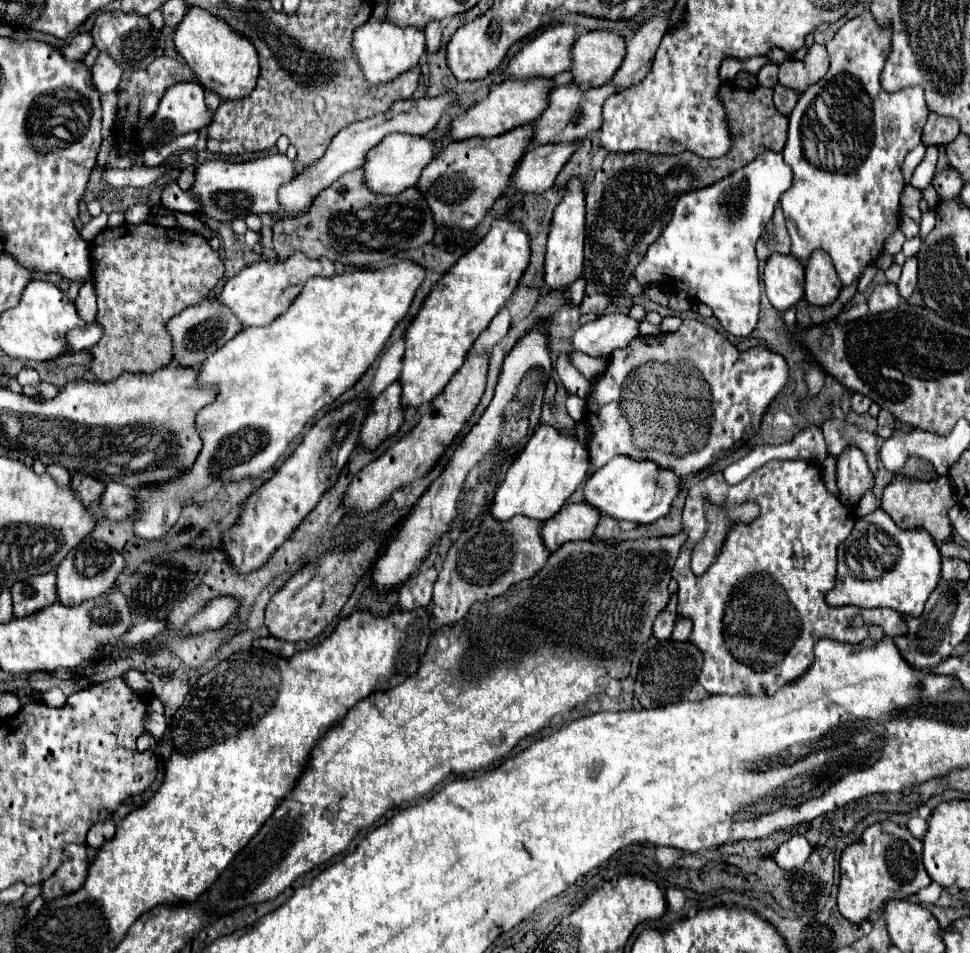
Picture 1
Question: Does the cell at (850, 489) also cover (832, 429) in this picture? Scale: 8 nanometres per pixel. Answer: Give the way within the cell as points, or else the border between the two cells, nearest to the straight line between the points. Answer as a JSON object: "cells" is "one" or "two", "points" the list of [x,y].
{"cells":"two","points":[[837,457],[847,446],[855,444],[865,453],[868,467],[875,476]]}

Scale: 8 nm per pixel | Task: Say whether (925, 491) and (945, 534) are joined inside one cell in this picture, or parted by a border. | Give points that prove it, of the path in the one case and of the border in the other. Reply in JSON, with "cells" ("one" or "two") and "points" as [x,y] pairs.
{"cells":"one","points":[[930,518]]}

